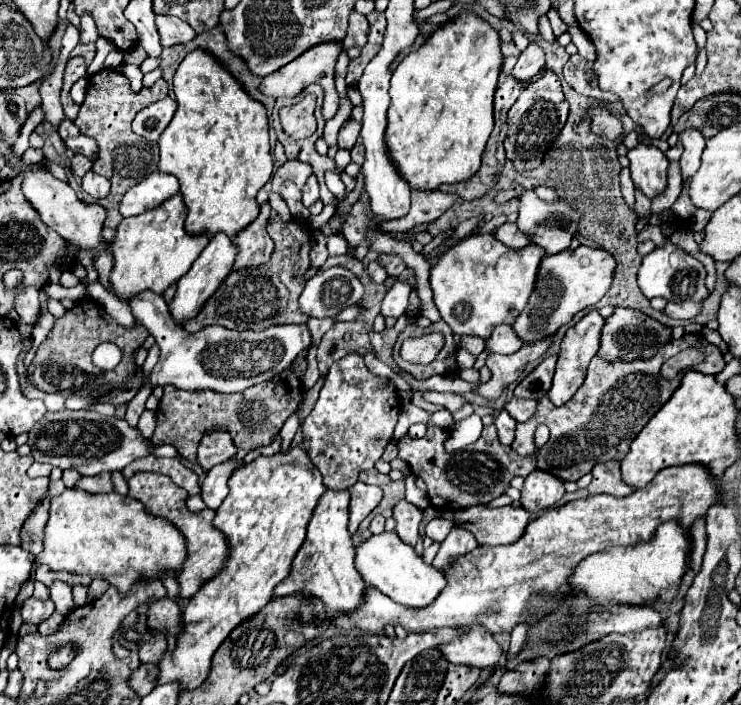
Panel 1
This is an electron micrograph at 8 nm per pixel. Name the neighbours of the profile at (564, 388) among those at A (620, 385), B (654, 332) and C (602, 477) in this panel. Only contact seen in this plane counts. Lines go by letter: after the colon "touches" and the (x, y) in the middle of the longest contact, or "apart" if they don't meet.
A: touches (576, 391)
B: touches (599, 336)
C: apart

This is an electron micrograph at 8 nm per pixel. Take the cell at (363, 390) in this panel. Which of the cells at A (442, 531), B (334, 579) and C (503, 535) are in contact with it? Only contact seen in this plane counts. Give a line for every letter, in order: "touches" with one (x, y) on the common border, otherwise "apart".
A: apart
B: touches (337, 490)
C: apart

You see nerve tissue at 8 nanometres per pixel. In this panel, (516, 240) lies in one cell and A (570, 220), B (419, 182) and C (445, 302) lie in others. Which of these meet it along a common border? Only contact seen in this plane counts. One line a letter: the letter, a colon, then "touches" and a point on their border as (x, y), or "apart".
A: touches (523, 232)
B: apart
C: touches (506, 244)

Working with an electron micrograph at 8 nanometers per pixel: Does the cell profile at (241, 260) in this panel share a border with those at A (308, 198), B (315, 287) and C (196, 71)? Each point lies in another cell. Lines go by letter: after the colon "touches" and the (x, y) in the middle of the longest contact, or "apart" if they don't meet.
A: apart
B: apart
C: touches (249, 224)

